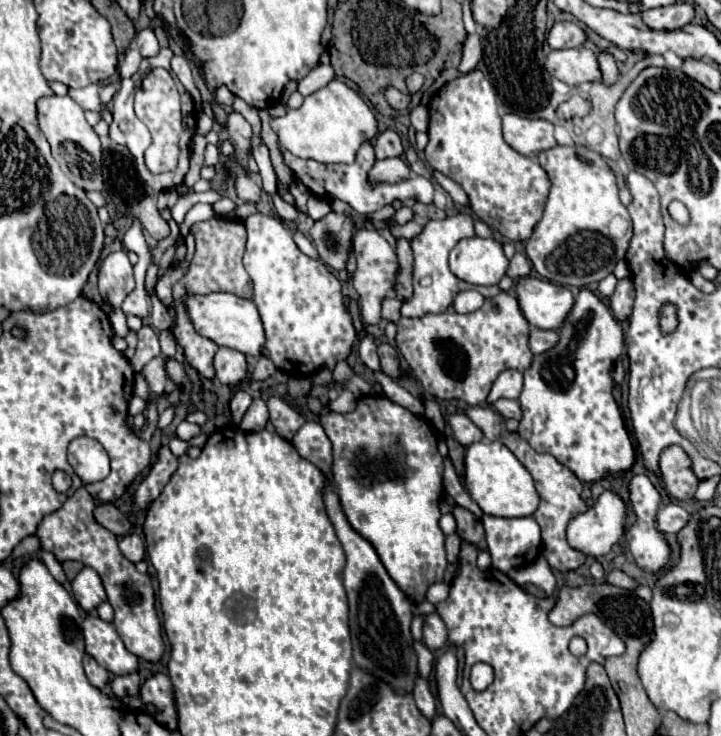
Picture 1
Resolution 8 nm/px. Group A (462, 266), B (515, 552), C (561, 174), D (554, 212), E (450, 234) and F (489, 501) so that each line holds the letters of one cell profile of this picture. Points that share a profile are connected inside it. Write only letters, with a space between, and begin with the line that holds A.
A
B
C D
E
F

